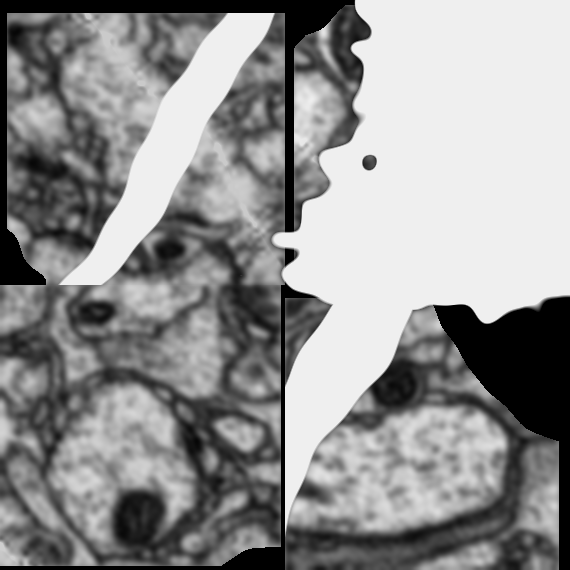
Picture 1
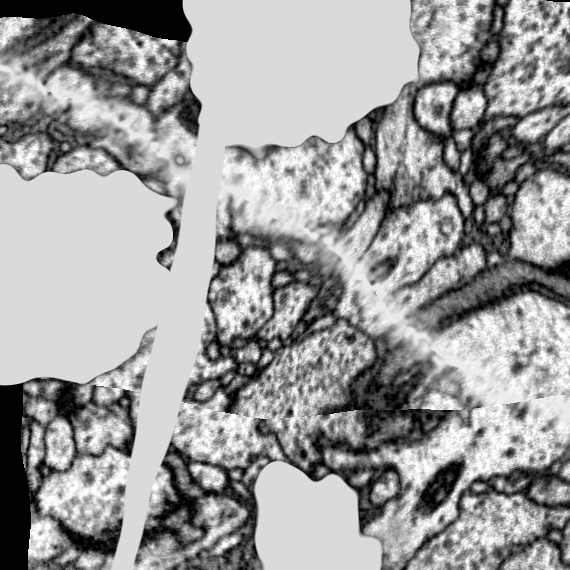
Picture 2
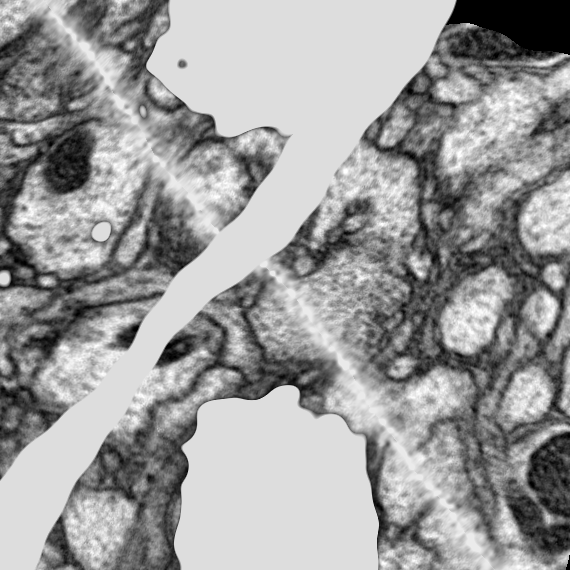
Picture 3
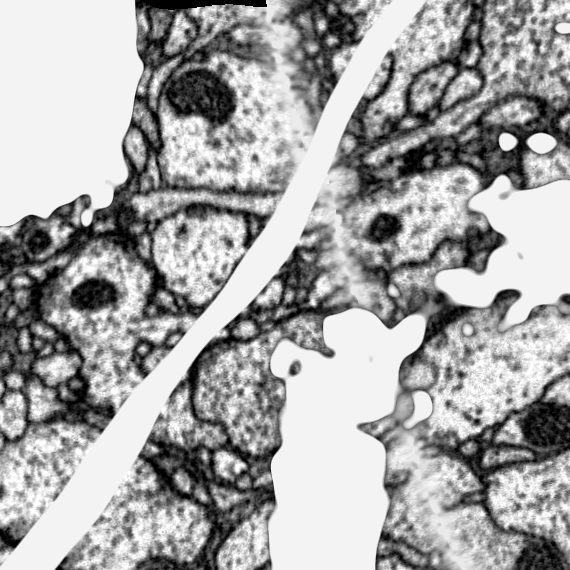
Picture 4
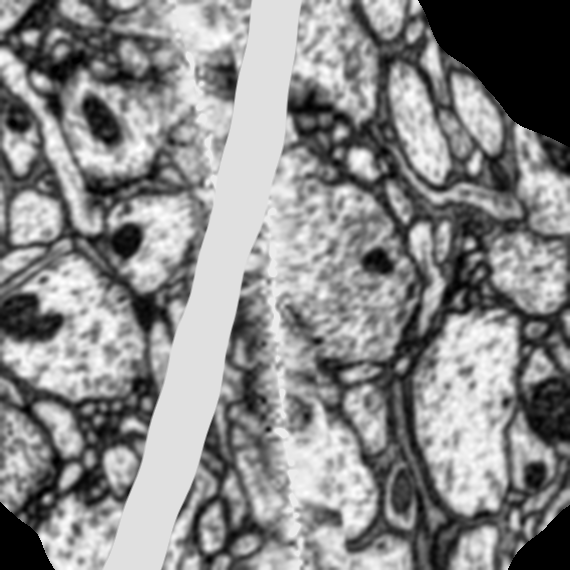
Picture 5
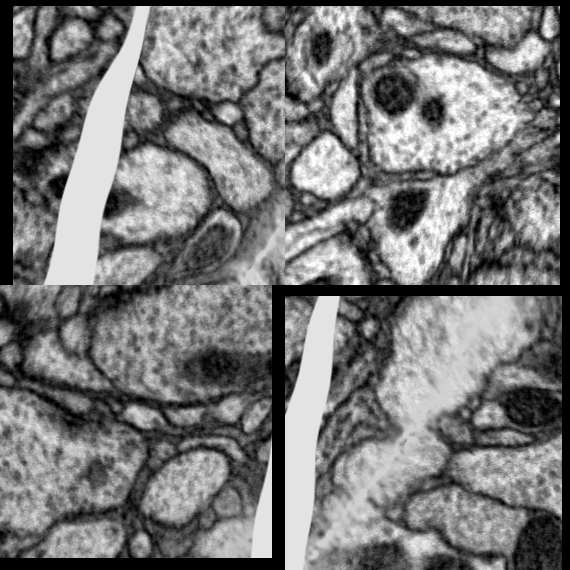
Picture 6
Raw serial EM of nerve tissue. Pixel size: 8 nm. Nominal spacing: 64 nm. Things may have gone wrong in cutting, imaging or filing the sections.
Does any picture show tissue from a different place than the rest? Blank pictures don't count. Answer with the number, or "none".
none

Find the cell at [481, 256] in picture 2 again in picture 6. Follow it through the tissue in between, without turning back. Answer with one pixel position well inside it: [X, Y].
[115, 276]

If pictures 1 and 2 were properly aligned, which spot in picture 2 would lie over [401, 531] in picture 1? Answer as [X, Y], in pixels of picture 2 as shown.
[444, 328]

